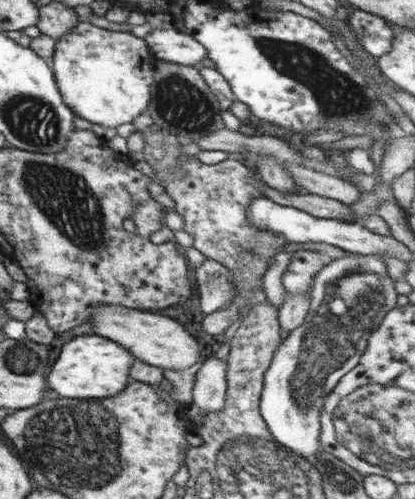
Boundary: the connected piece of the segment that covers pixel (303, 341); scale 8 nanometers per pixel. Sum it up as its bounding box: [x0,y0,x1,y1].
[259,254,397,464]

